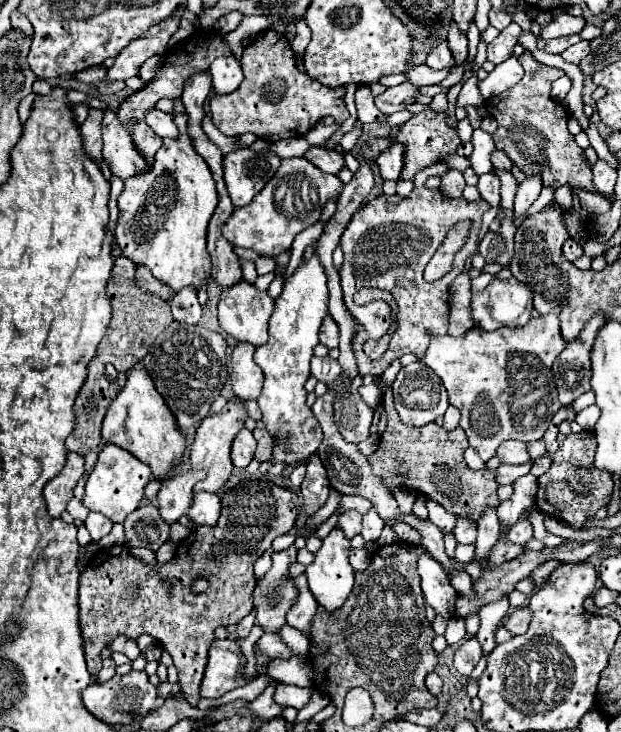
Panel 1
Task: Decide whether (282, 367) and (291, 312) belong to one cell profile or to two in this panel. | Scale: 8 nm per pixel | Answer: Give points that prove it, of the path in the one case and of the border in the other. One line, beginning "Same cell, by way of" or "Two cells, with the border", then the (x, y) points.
Same cell, by way of (280, 362), (288, 347), (285, 337)

